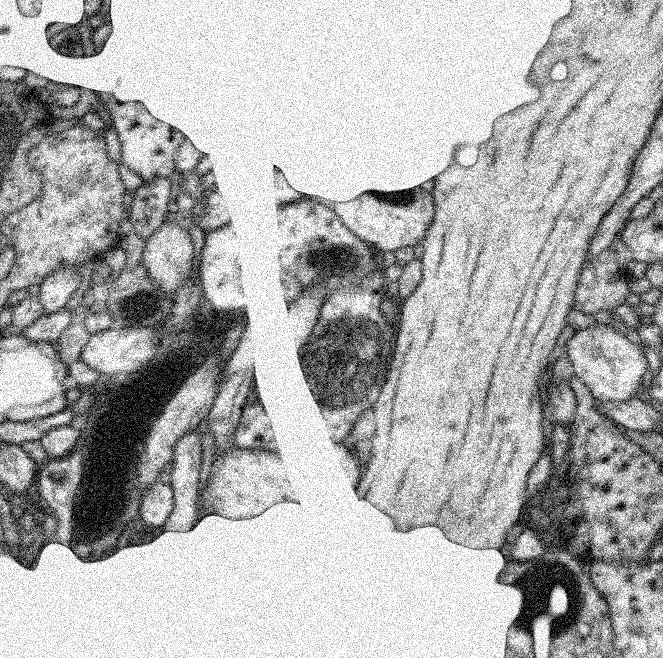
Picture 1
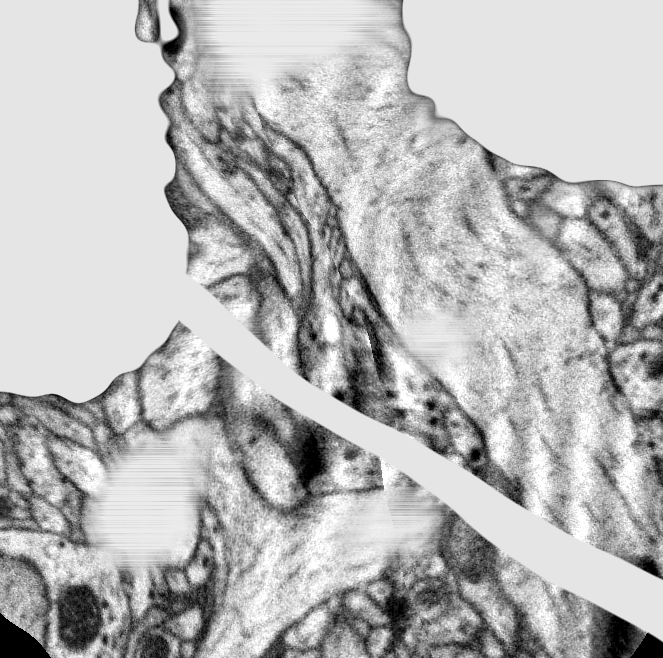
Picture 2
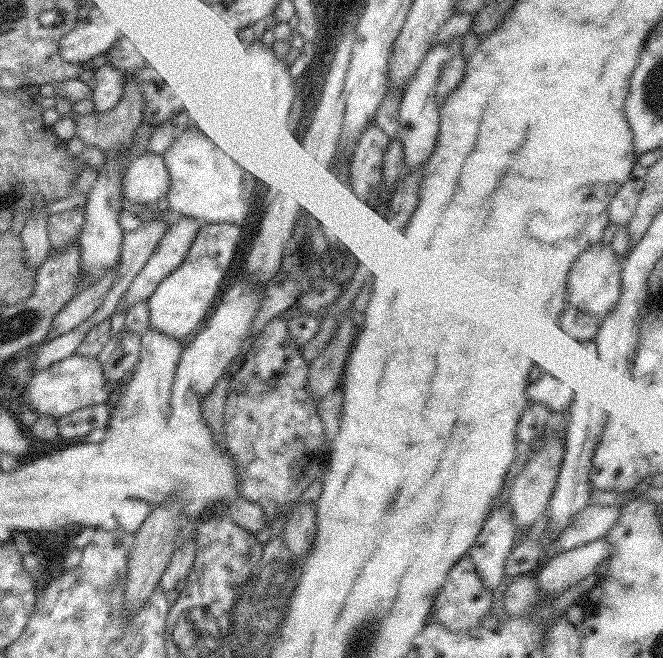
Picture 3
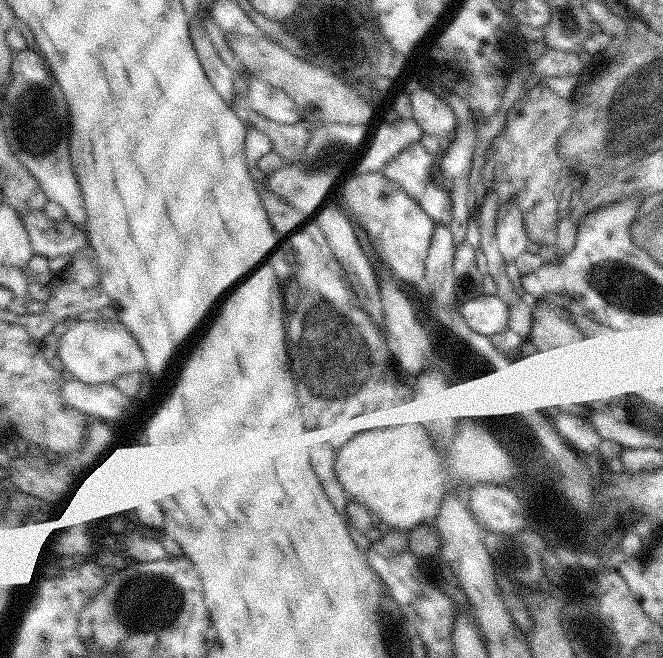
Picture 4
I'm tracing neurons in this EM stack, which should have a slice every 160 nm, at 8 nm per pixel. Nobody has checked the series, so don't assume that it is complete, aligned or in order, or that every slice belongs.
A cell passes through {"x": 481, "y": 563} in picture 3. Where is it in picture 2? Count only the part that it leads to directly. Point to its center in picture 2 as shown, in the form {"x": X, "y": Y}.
{"x": 610, "y": 317}

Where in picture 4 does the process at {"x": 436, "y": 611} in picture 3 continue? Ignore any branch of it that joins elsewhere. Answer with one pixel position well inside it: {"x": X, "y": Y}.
{"x": 156, "y": 610}

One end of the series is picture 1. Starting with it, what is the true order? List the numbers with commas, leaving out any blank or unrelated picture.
1, 4, 2, 3

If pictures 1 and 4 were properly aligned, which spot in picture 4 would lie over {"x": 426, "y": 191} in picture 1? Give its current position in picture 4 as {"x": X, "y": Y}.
{"x": 255, "y": 172}

